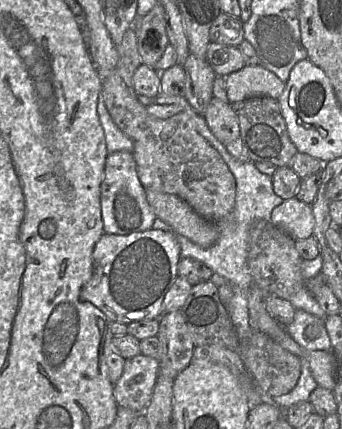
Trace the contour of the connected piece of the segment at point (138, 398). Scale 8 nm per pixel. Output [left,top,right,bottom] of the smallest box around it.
[113,353,158,413]

